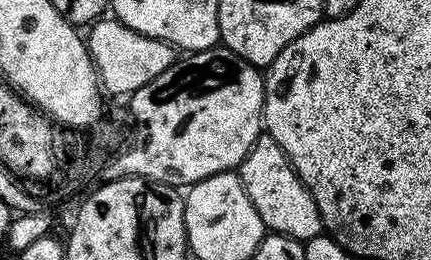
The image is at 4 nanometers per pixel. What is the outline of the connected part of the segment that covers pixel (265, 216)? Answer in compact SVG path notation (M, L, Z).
M261 136L257 139L241 162L239 173L243 188L251 204L255 204L255 212L259 212L259 220L263 220L266 231L286 234L303 243L308 242L310 238L322 237L323 227L319 208L303 180L299 180L283 148L279 148L279 144L275 144L273 138Z

